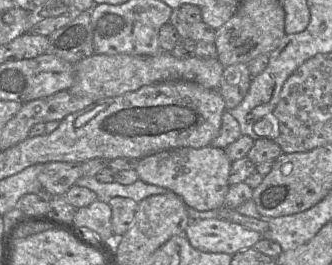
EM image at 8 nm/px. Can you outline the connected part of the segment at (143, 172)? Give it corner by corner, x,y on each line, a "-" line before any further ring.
208,145
203,148
182,147
161,151
139,159
135,171
143,182
167,188
183,199
187,206
198,211
223,207
229,190
232,161
224,149

